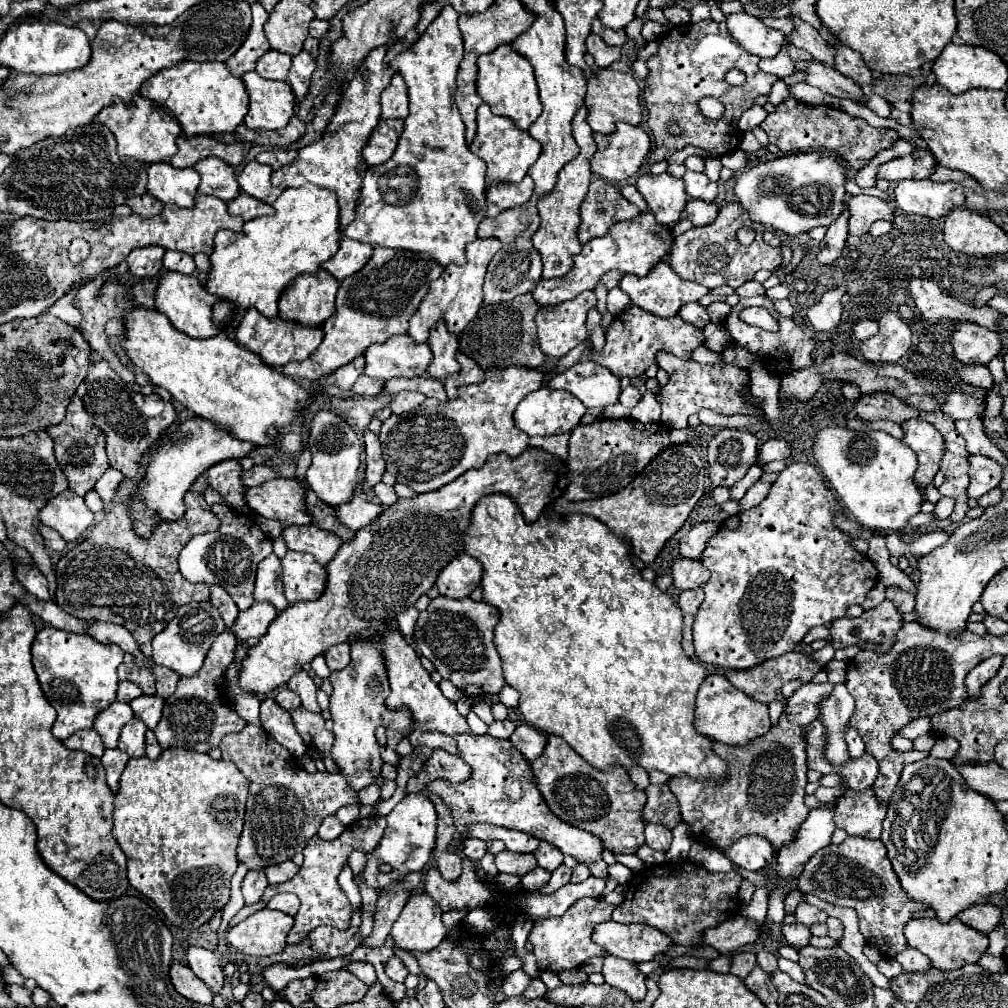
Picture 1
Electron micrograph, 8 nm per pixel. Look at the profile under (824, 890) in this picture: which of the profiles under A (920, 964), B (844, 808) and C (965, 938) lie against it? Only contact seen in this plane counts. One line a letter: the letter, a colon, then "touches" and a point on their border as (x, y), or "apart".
A: touches (901, 951)
B: touches (863, 836)
C: touches (903, 931)

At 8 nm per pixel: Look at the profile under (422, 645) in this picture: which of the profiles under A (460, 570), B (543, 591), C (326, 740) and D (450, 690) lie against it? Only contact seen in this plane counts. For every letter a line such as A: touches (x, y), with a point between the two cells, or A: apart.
A: touches (453, 597)
B: touches (494, 638)
C: apart
D: touches (455, 686)

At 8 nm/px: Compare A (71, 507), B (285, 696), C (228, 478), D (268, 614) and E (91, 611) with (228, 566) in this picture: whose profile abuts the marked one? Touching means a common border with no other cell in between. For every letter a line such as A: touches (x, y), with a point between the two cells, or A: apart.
A: apart
B: apart
C: touches (239, 511)
D: touches (247, 608)
E: touches (179, 555)

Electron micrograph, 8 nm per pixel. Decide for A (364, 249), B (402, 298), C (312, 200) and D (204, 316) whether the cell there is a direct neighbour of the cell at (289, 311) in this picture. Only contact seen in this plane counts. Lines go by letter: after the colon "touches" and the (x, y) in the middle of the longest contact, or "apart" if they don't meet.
A: touches (330, 274)
B: touches (334, 305)
C: touches (291, 282)
D: apart

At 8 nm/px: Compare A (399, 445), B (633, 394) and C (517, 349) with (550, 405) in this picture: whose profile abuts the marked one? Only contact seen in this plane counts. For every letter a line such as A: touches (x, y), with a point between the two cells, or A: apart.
A: touches (515, 409)
B: apart
C: apart

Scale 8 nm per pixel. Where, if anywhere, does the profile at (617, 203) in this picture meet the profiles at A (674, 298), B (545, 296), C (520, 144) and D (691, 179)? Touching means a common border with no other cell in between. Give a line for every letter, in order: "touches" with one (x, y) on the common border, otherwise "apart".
A: apart
B: touches (610, 228)
C: apart
D: apart

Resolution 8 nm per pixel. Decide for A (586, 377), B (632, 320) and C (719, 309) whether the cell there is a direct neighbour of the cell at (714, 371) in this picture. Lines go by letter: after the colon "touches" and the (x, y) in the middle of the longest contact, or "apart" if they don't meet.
A: apart
B: touches (671, 354)
C: apart

